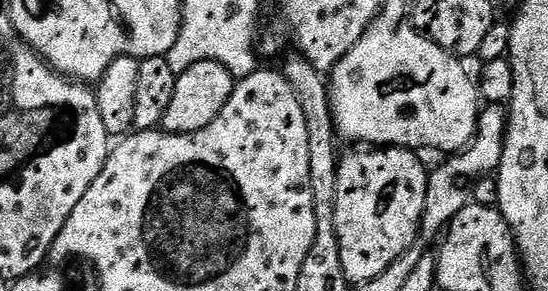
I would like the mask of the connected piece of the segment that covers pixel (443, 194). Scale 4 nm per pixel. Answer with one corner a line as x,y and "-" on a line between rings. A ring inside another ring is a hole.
485,104
480,110
480,119
476,124
476,136
467,149
451,154
440,166
428,175
428,194
426,207
420,220
419,240
432,241
451,225
452,220
470,204
468,197
468,177
488,177
500,168
502,151
504,150
504,133
508,130
508,109
502,105
-
440,233
440,234
439,234

